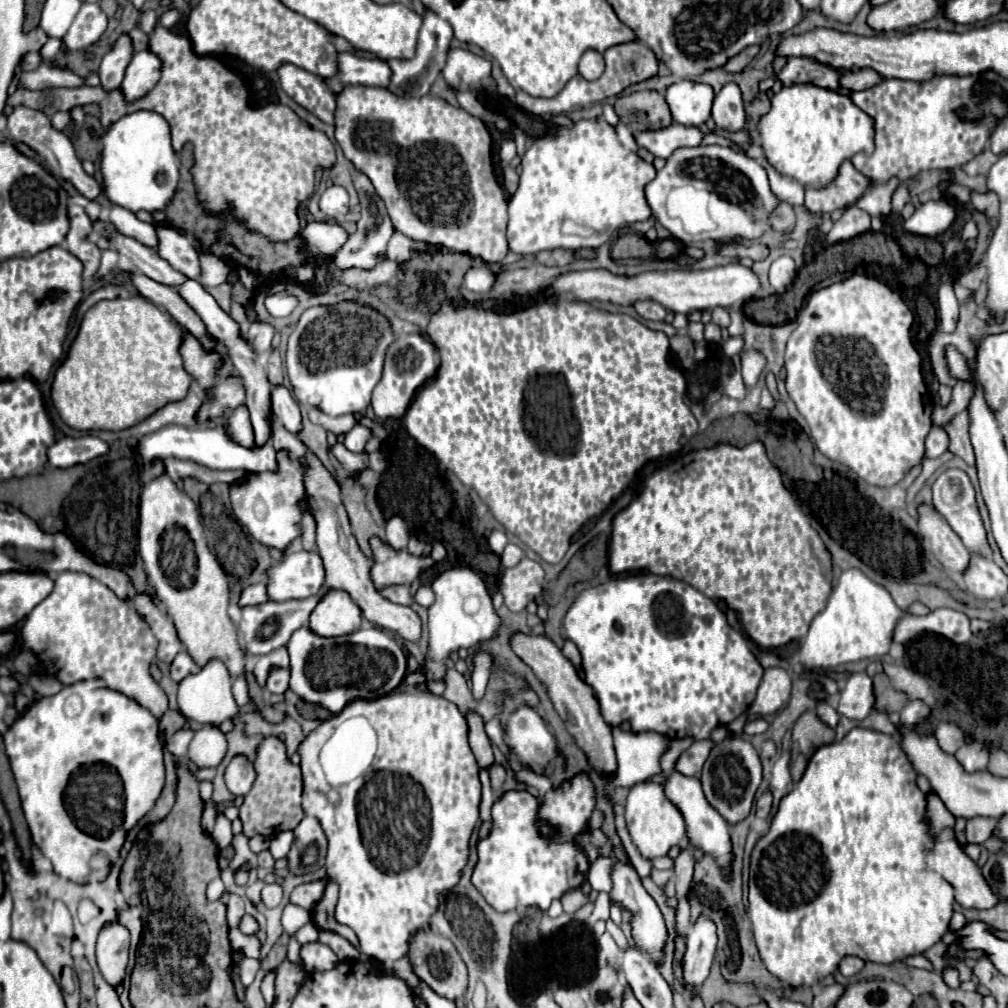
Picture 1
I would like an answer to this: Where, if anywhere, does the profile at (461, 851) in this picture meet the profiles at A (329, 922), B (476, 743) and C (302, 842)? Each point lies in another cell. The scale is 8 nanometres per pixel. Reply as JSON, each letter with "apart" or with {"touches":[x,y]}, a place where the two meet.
{"A":{"touches":[335,907]},"B":{"touches":[469,743]},"C":{"touches":[325,836]}}

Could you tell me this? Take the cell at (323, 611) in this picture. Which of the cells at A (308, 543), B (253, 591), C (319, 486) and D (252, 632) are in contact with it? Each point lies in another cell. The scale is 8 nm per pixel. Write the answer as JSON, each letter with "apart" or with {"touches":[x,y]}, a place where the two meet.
{"A":"apart","B":"apart","C":{"touches":[353,600]},"D":{"touches":[316,606]}}

